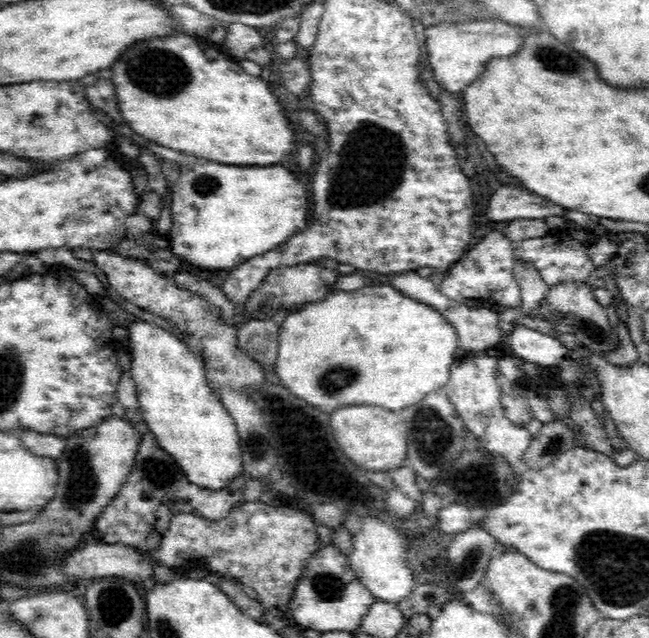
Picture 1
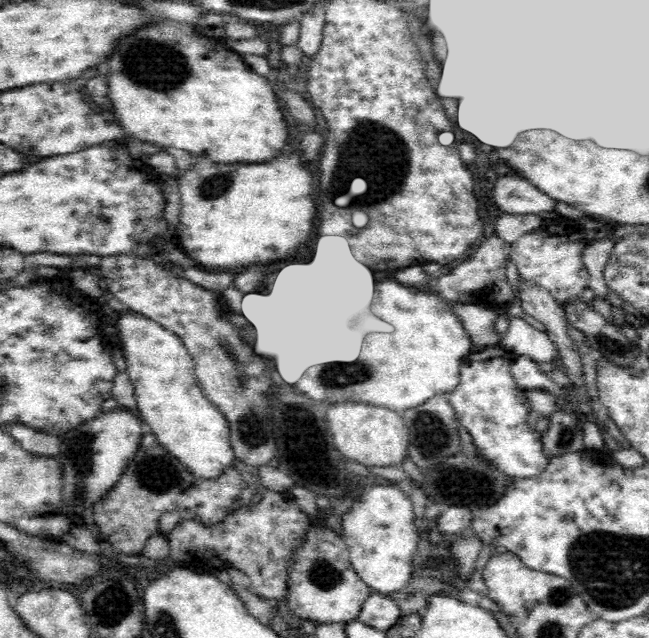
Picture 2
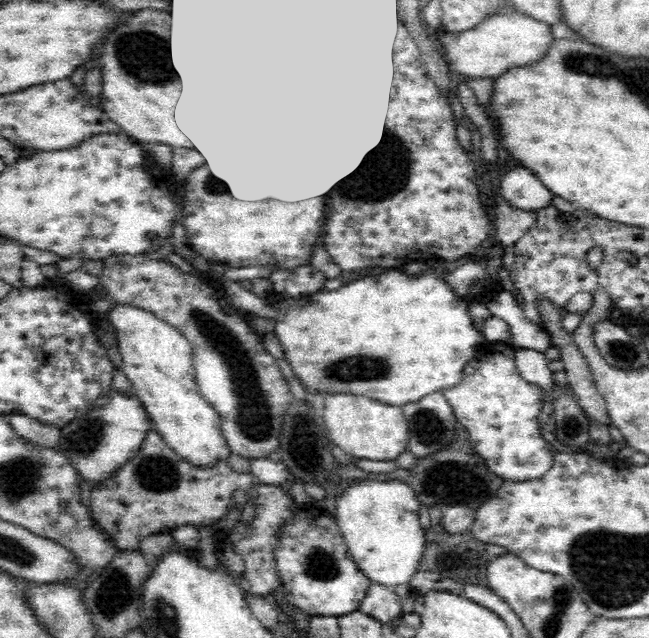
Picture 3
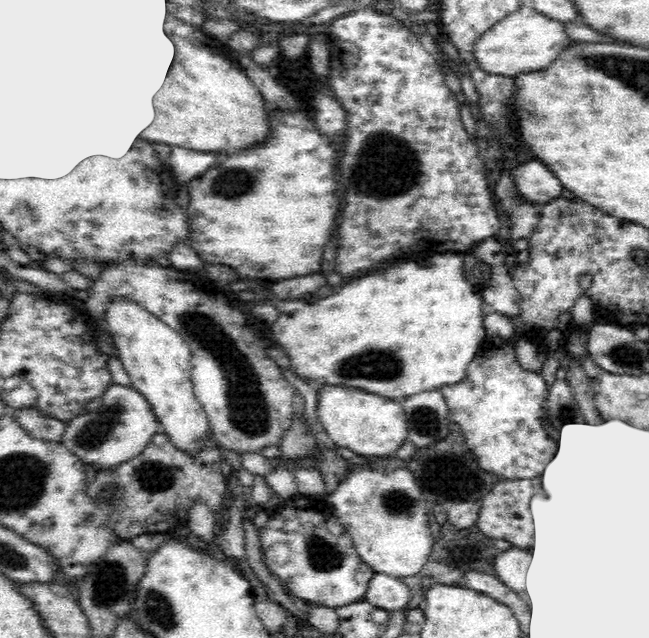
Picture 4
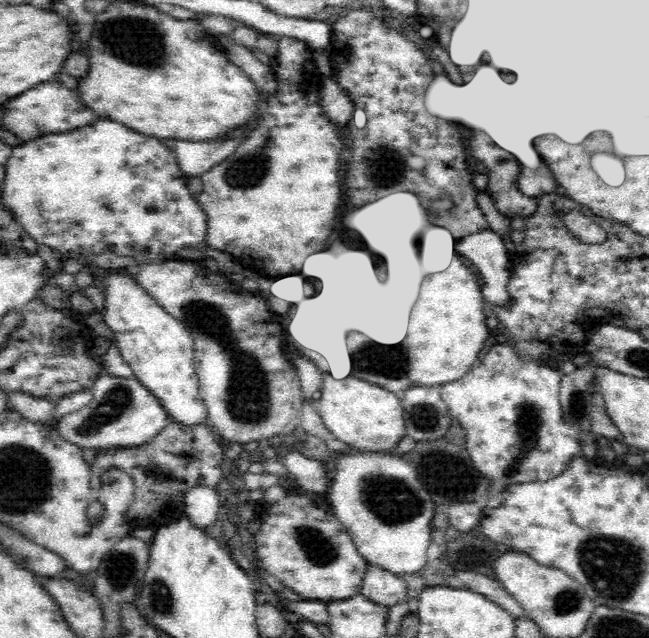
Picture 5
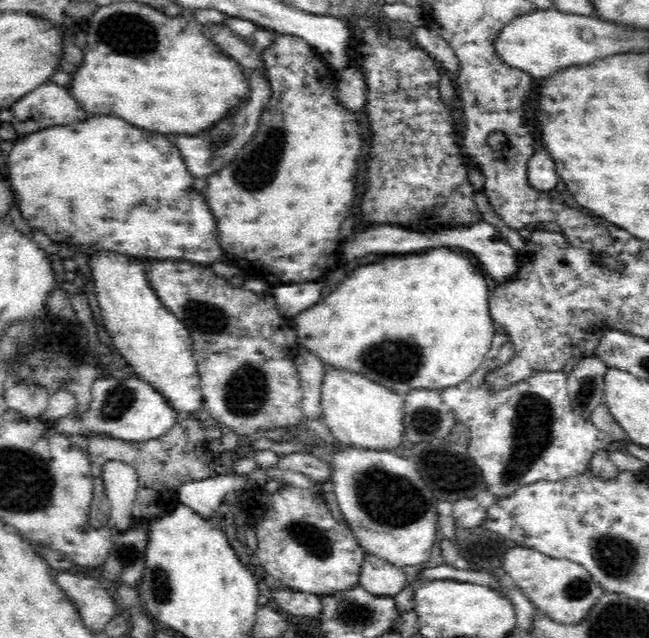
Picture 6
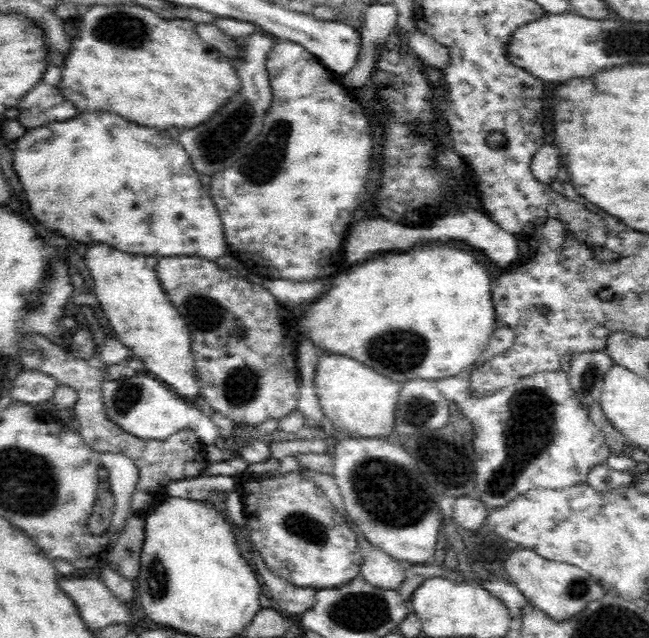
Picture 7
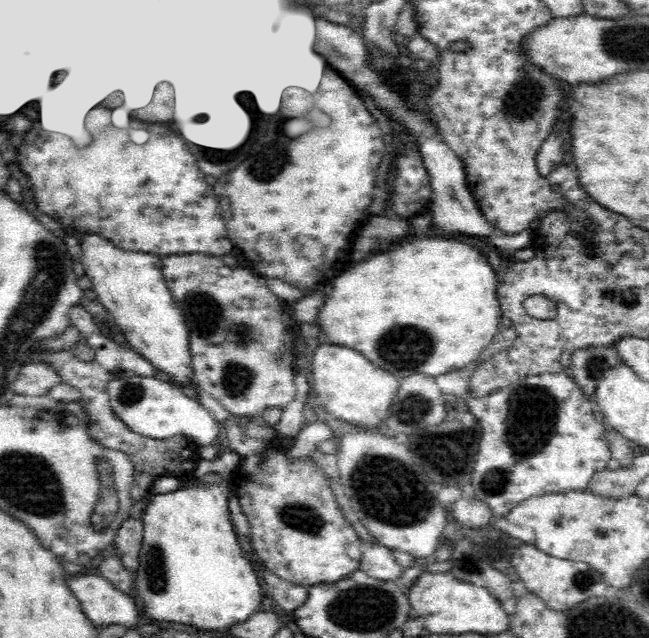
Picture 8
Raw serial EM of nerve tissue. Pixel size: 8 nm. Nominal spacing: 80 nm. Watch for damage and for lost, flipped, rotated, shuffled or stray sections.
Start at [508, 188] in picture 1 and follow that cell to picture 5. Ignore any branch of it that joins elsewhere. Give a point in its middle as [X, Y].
[536, 180]

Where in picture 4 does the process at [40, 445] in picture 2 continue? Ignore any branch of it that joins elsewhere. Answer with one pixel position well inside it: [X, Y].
[47, 430]

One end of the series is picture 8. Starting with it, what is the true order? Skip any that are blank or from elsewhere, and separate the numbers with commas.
8, 7, 6, 5, 4, 3, 2, 1

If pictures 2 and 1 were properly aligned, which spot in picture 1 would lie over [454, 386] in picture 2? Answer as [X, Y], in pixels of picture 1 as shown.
[449, 379]

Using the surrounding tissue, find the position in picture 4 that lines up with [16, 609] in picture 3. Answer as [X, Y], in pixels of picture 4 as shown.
[5, 612]

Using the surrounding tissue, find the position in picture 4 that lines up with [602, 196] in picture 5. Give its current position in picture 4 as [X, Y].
[611, 194]

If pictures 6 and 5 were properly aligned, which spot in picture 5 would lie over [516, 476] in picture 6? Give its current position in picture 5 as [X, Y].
[512, 477]

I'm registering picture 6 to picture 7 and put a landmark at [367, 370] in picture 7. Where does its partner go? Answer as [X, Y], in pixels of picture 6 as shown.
[370, 376]

